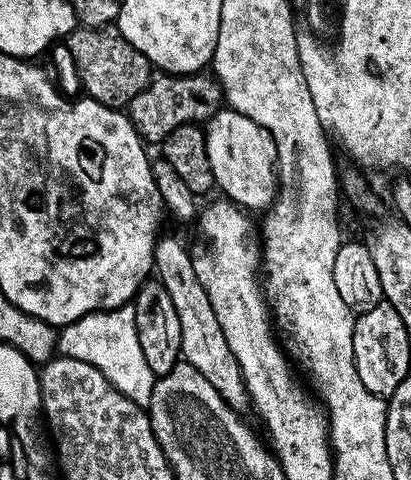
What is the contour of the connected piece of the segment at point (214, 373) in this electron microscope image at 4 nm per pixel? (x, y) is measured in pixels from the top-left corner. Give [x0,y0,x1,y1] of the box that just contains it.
[153,235,251,413]

